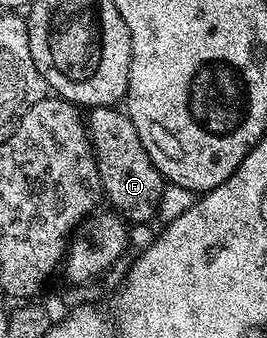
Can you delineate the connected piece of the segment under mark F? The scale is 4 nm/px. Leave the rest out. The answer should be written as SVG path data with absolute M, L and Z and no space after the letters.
M99 105L88 113L88 132L94 146L94 156L98 163L98 175L102 179L105 196L115 210L127 222L150 221L159 216L159 205L164 188L164 178L152 163L132 119L118 107Z

